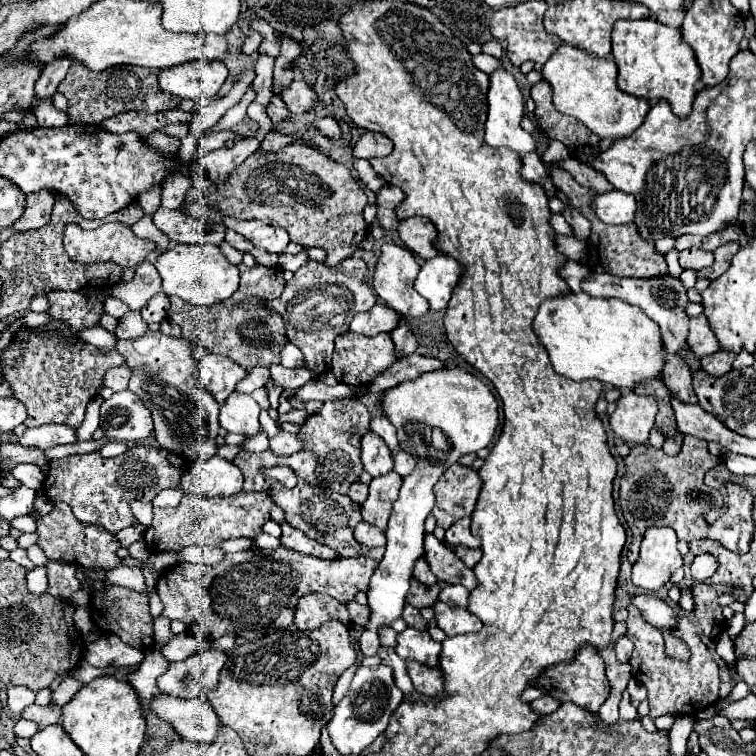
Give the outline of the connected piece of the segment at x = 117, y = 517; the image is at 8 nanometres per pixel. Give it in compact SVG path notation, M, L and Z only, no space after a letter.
M132 445L122 455L104 459L98 451L88 455L68 455L64 459L50 461L50 473L44 479L44 491L52 501L66 501L78 521L100 525L108 533L118 533L124 527L136 525L130 503L136 499L152 501L162 489L176 487L182 473L186 471L186 461L168 453L160 447Z

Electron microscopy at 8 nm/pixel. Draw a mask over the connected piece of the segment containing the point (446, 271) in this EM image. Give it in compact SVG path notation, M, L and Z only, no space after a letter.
M436 255L420 267L420 273L414 281L414 289L428 301L432 311L446 309L450 295L458 283L460 265L452 257Z

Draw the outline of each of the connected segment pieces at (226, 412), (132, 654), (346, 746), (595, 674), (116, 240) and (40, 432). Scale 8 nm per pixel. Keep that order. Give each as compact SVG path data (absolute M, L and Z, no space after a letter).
M230 393L228 399L220 407L220 425L228 433L242 433L246 437L252 437L260 431L260 407L258 403L244 393Z
M102 635L98 641L84 647L84 661L94 667L138 667L144 659L142 649L134 649L112 635Z
M360 665L352 677L346 697L334 707L334 715L326 725L330 741L338 749L338 753L340 755L362 753L378 735L386 731L388 719L394 713L394 709L400 705L402 697L404 693L396 689L392 681L392 669L386 669L386 665L378 665L378 667Z
M584 645L584 649L580 649L580 653L576 653L572 663L560 663L552 669L546 669L546 673L542 673L538 677L536 687L542 687L550 697L556 697L562 703L570 701L578 707L590 709L592 713L596 713L600 709L600 705L606 701L606 697L610 695L610 683L606 679L604 661L596 653L596 649L592 649L590 645Z
M106 223L94 231L84 231L78 225L66 225L64 229L64 249L70 255L70 259L78 263L114 261L120 267L136 269L154 247L156 243L136 237L131 227L122 223Z
M44 425L44 427L26 429L20 439L20 445L46 451L54 445L64 445L64 443L74 443L74 441L76 441L74 429L66 429L64 425Z

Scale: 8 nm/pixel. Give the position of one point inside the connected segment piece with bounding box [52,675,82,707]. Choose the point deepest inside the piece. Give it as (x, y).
(69, 686)

